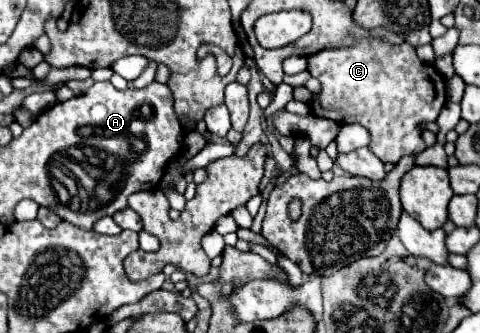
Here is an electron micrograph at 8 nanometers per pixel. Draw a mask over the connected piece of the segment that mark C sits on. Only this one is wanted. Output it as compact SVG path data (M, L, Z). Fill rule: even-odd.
M363 38L351 46L323 48L321 52L307 56L307 72L323 86L319 92L313 92L309 100L313 116L331 118L337 124L361 124L371 136L367 148L385 164L397 164L403 156L423 152L423 124L435 122L447 102L445 78L441 72L437 72L433 64L423 64L415 54L415 48L407 42L397 46L383 38Z

